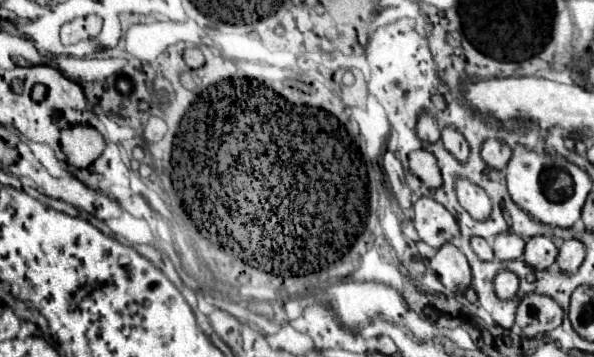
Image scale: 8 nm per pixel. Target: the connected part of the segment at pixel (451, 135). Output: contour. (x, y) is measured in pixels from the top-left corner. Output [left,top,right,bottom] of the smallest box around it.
[441,126,471,162]

